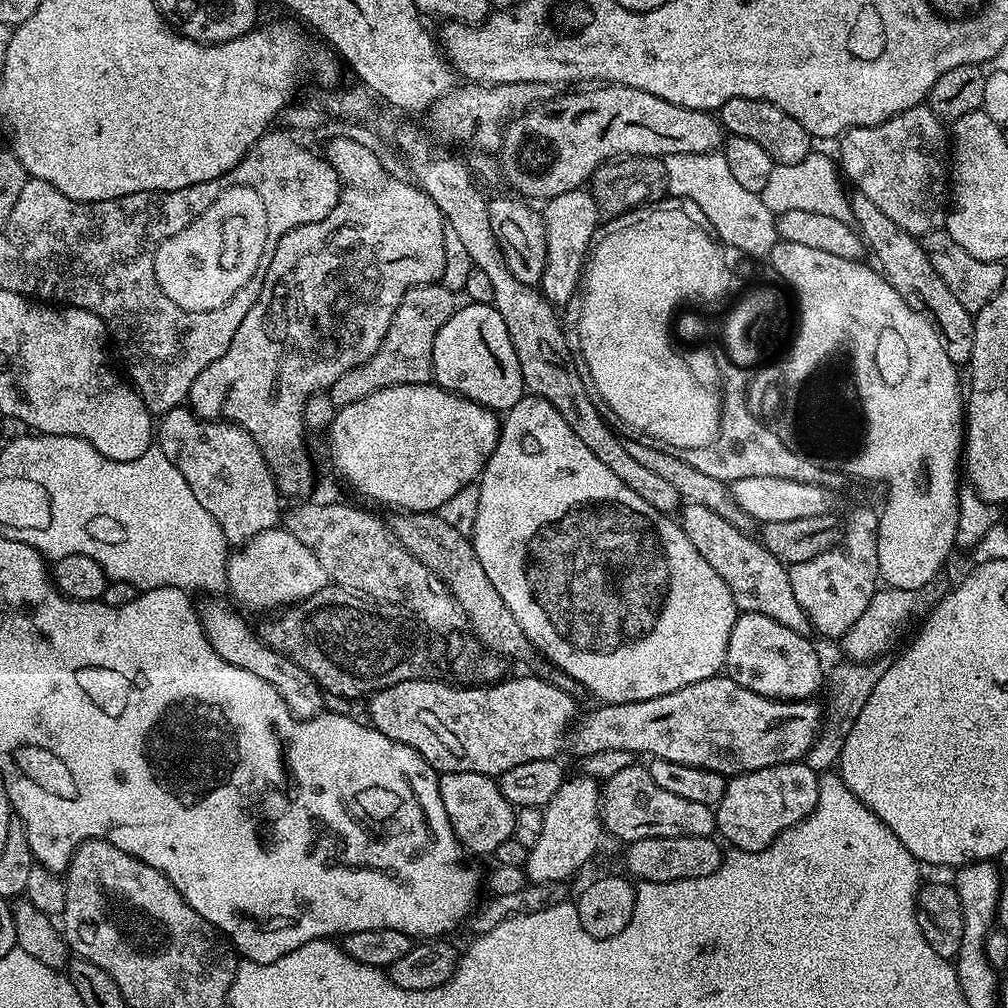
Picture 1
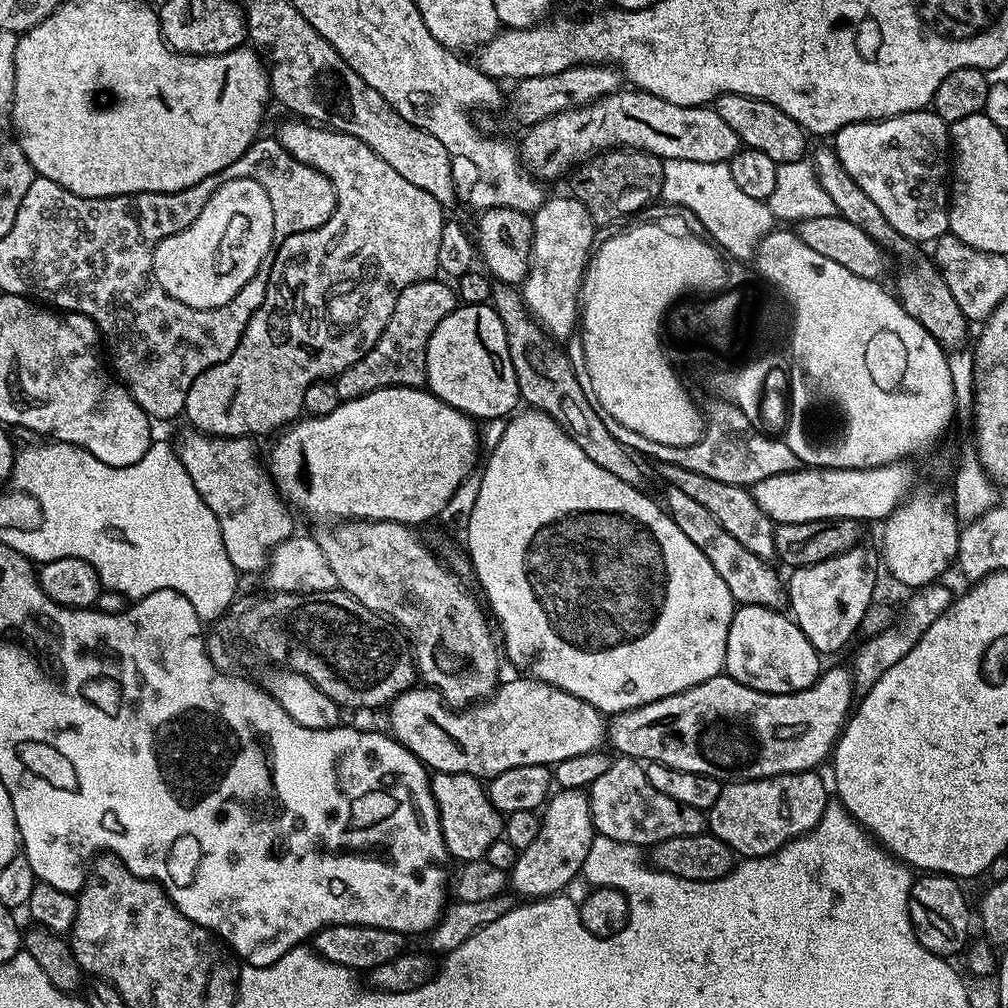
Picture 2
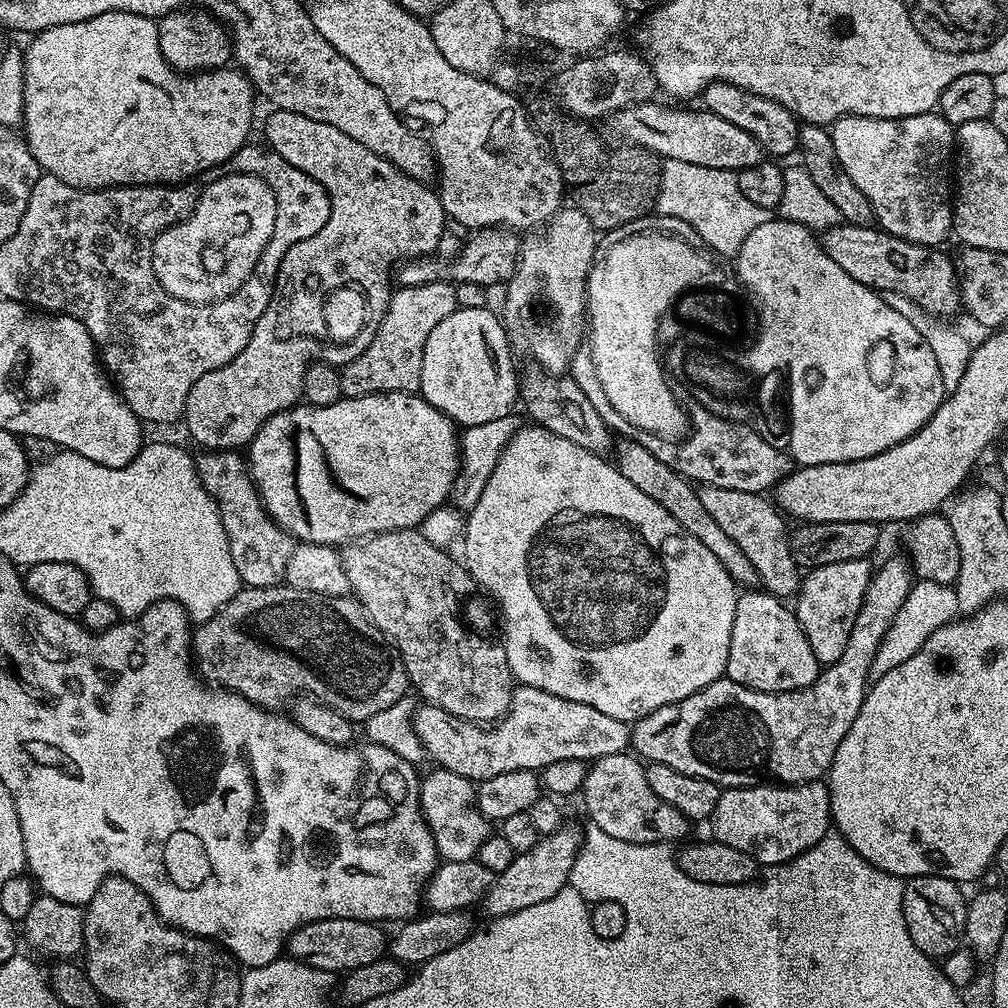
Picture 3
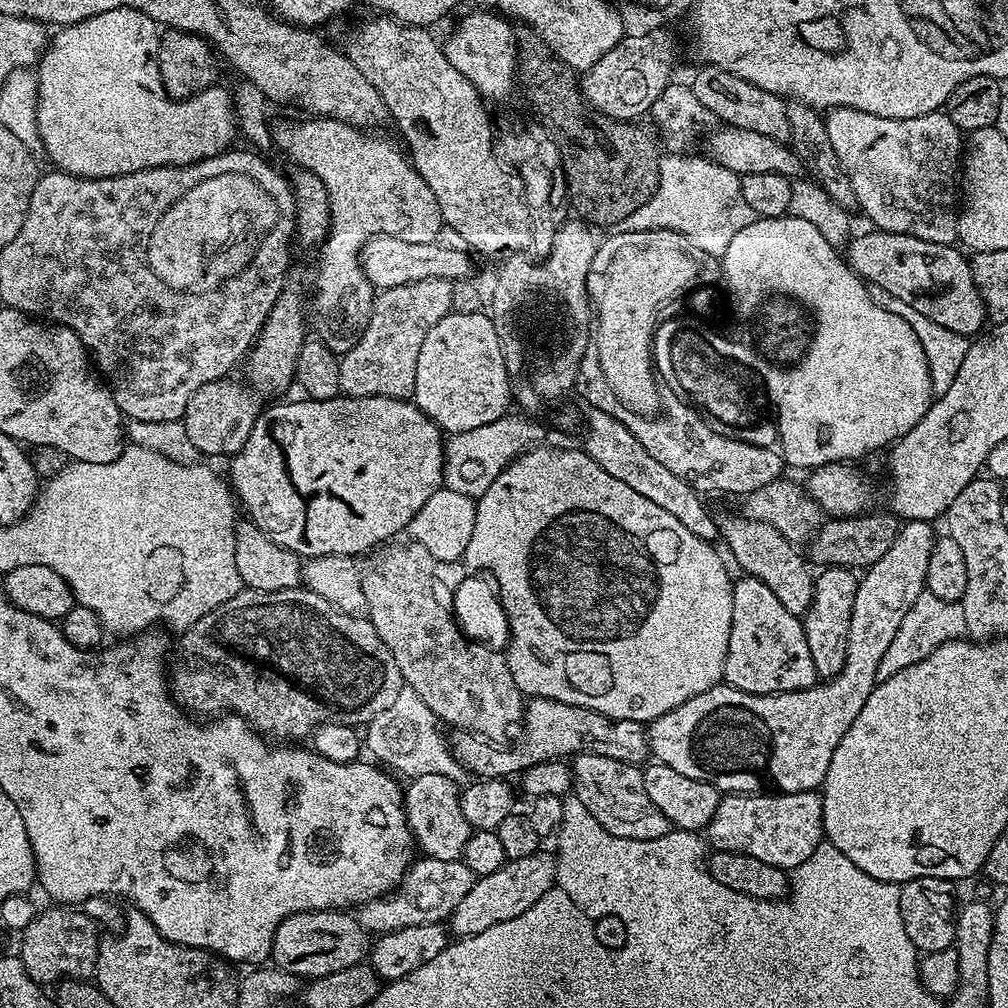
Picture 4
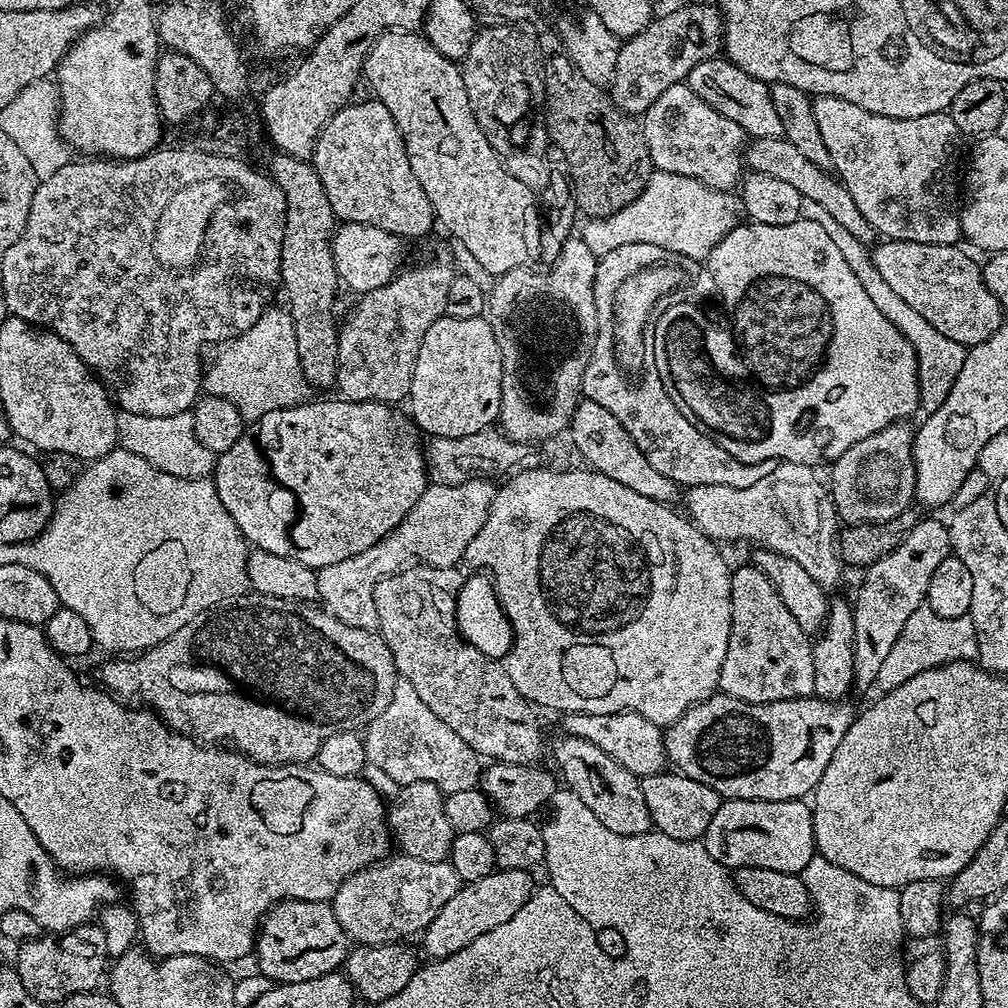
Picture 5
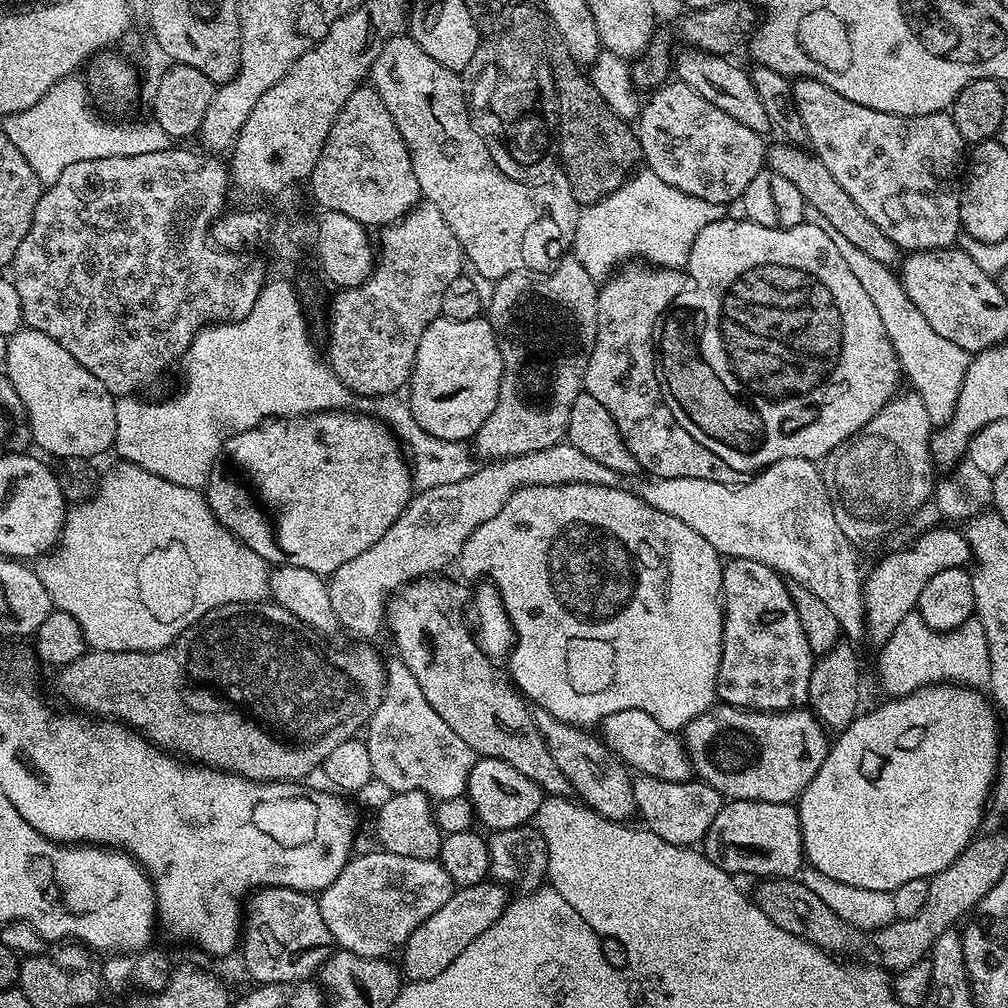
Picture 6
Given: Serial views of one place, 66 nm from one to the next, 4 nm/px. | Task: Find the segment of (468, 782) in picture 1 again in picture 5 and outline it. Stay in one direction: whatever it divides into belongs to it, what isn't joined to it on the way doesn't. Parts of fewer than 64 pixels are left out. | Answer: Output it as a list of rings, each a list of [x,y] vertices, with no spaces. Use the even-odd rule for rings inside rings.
[[[430,781],[410,782],[401,787],[400,793],[387,805],[388,827],[391,835],[400,843],[399,851],[410,858],[418,858],[422,862],[445,862],[450,854],[453,828],[450,818],[446,816],[444,805],[445,793],[438,785]]]

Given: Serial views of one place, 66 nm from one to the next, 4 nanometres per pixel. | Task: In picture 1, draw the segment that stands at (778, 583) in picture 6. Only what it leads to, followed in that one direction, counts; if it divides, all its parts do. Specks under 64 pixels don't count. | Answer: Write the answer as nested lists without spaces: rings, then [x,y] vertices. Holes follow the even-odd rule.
[[[740,612],[730,630],[730,642],[724,659],[726,675],[738,682],[738,686],[746,686],[754,690],[754,694],[762,694],[771,700],[812,700],[815,692],[825,683],[826,672],[820,669],[820,656],[810,641],[808,636],[782,626],[782,622],[766,618],[766,614]]]

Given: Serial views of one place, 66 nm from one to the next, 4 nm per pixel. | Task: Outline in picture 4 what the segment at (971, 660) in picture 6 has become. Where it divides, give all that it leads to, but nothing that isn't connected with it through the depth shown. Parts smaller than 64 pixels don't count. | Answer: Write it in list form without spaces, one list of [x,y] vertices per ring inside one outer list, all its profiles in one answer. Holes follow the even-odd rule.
[[[925,590],[918,598],[918,602],[914,602],[914,606],[906,610],[906,618],[902,618],[902,626],[898,626],[898,634],[894,634],[890,647],[878,665],[877,681],[894,678],[898,670],[906,670],[906,666],[914,666],[922,662],[922,658],[938,650],[938,646],[951,640],[959,640],[965,633],[967,626],[962,604],[954,600],[934,598],[934,594]]]

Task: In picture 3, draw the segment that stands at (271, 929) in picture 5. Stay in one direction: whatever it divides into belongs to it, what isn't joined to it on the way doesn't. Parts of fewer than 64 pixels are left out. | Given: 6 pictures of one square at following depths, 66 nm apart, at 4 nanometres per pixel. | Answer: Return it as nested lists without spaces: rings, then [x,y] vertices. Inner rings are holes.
[[[322,918],[313,924],[303,924],[288,940],[286,952],[291,959],[323,972],[350,973],[358,966],[370,966],[370,962],[385,959],[390,948],[390,936],[380,928],[383,927],[379,923],[370,920]]]

